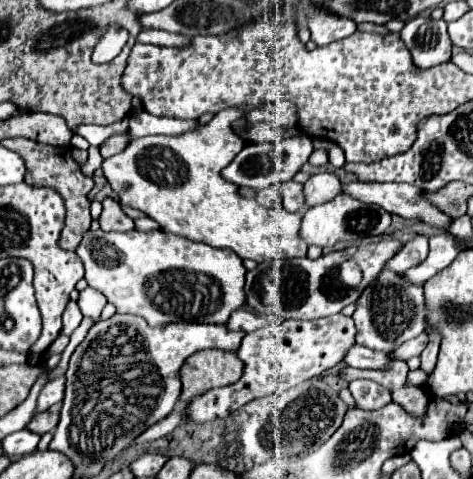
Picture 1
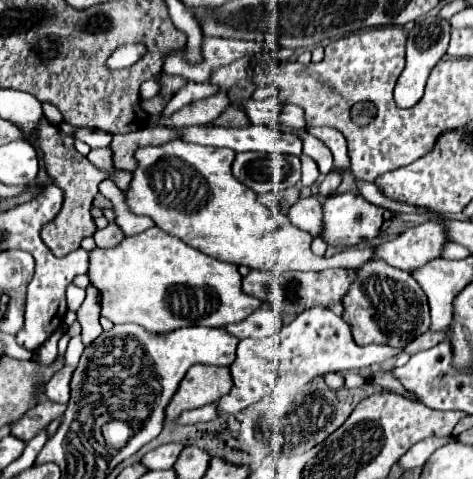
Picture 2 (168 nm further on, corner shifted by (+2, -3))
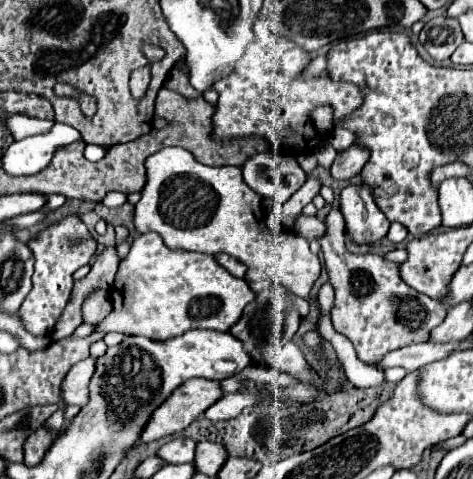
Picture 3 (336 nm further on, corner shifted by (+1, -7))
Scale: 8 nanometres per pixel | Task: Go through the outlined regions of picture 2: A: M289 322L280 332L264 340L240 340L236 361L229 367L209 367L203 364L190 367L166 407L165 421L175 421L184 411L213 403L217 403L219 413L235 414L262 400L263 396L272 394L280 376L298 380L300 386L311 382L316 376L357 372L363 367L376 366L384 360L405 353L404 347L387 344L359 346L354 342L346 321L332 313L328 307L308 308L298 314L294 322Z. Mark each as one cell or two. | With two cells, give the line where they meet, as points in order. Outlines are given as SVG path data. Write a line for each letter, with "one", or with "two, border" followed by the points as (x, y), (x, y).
A: two, border (229, 367), (232, 384), (217, 403)

